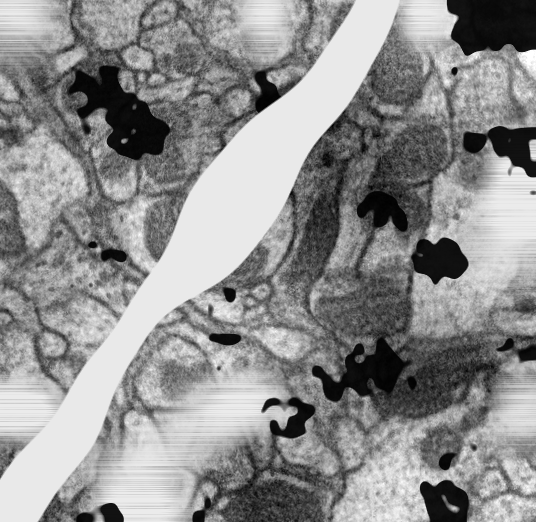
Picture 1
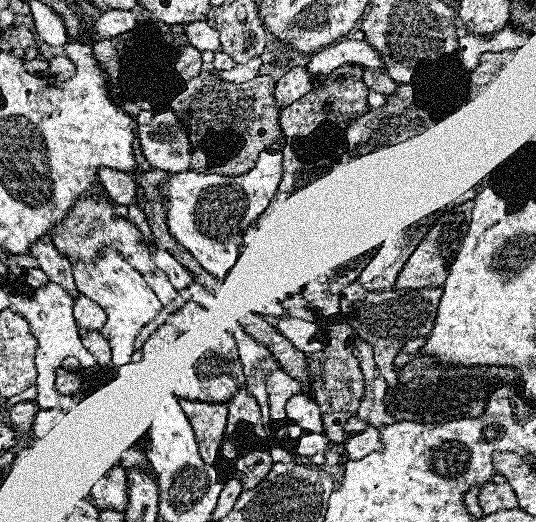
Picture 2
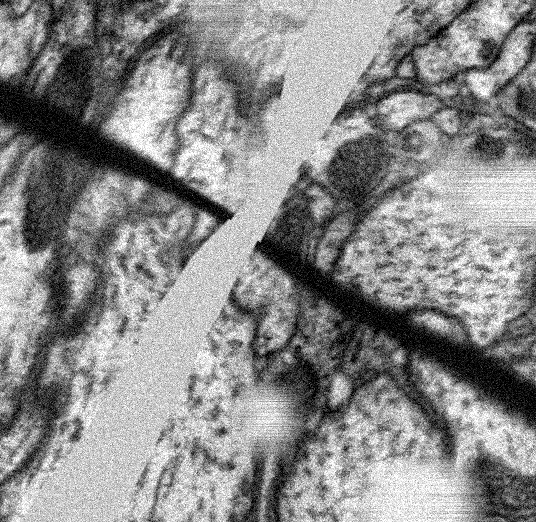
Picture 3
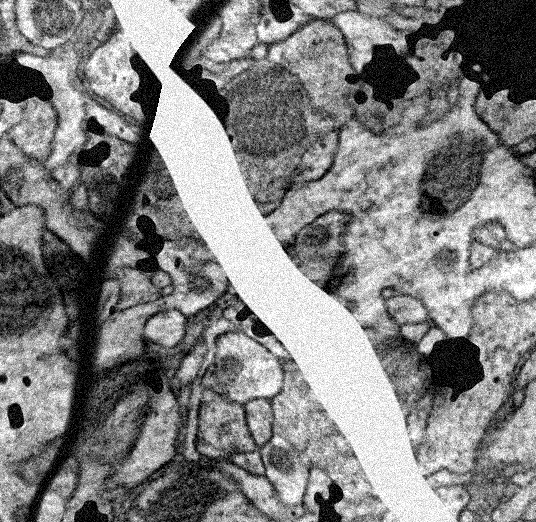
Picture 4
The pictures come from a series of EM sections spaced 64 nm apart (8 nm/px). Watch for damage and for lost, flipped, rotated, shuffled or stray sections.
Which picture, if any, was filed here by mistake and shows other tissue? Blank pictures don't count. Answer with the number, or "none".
3

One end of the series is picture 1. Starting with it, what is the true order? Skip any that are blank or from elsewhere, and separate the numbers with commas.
1, 2, 4

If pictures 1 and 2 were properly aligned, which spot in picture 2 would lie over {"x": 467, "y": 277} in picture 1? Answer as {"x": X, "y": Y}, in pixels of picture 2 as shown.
{"x": 499, "y": 292}

